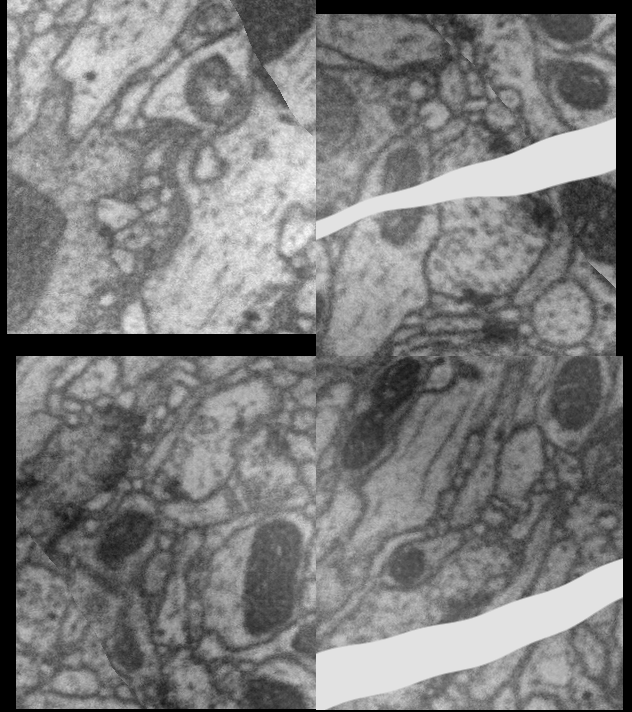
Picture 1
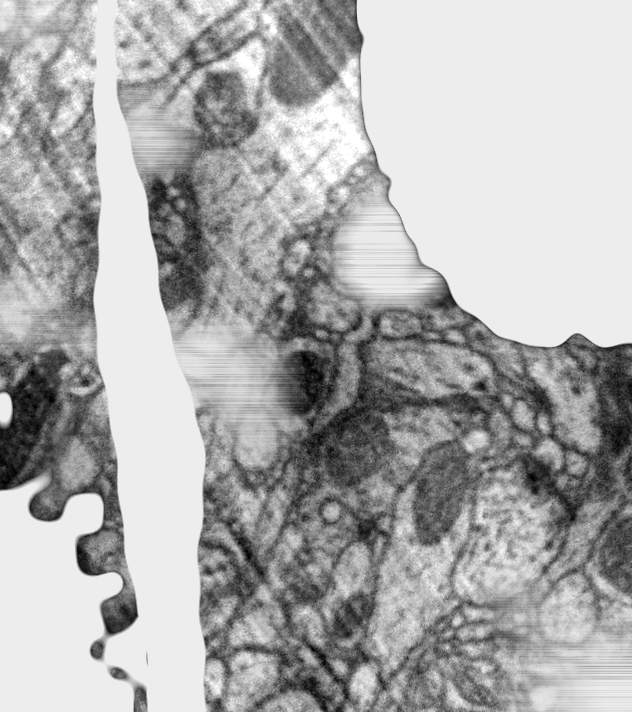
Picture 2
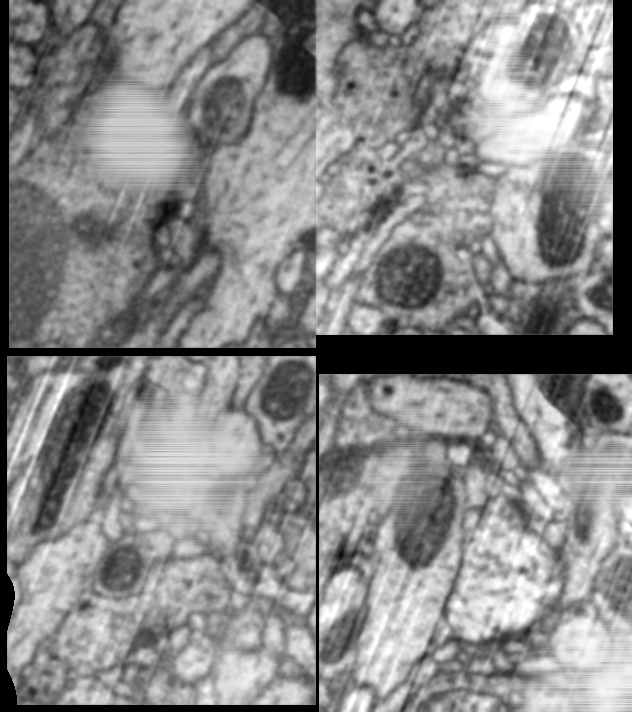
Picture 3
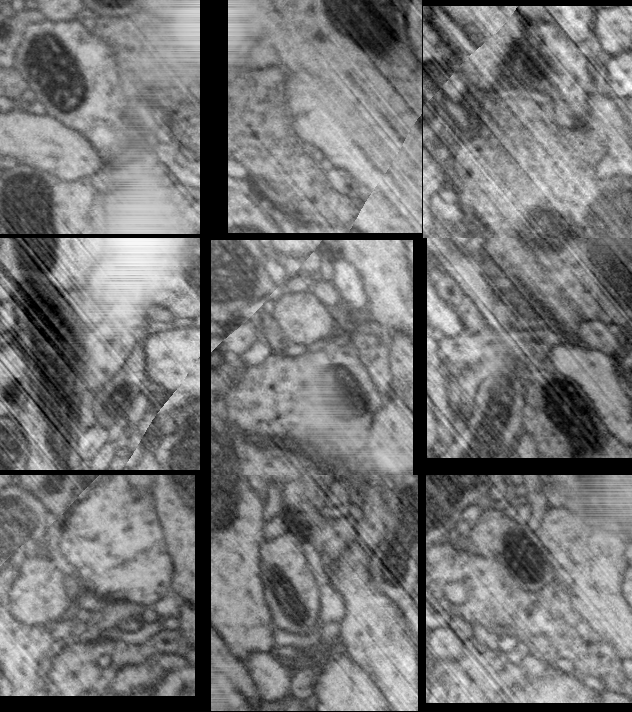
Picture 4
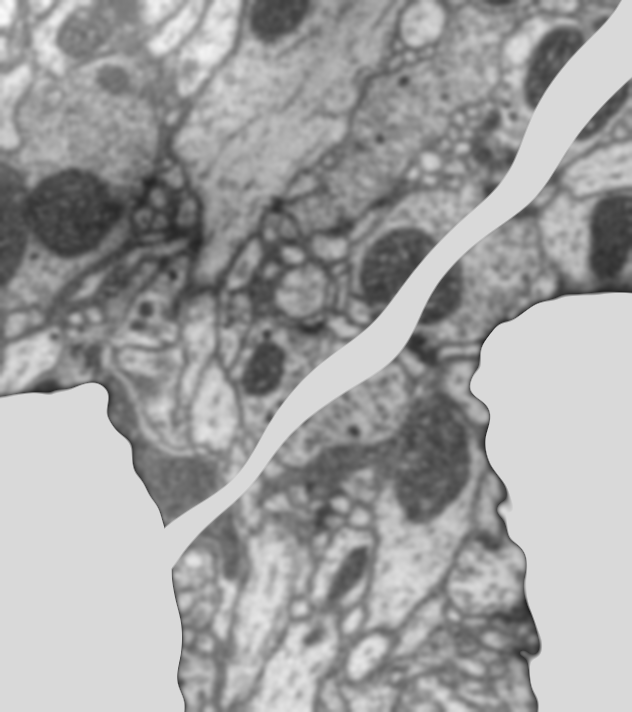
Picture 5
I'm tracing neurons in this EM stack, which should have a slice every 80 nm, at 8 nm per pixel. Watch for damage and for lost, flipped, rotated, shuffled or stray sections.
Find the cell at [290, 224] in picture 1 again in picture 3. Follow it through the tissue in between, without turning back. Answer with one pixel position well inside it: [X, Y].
[290, 274]

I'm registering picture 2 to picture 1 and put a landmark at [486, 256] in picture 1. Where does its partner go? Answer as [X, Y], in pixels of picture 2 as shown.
[505, 560]

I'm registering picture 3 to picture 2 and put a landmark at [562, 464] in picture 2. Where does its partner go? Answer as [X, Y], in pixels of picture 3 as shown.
[540, 501]

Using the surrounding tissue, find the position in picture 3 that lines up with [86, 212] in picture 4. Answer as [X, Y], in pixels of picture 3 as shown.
[511, 190]

